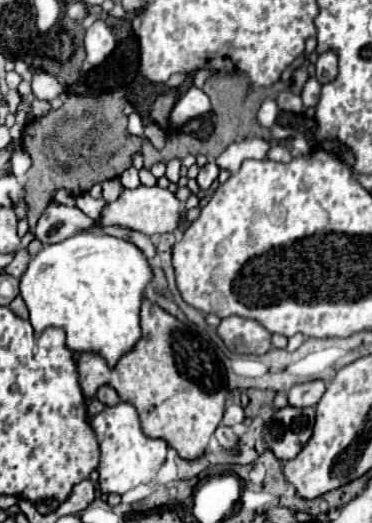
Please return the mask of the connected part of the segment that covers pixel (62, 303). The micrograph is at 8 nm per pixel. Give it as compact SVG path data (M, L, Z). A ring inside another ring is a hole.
M76 233L76 235L68 237L68 239L64 239L62 243L54 243L54 245L44 247L40 253L36 253L36 255L30 259L28 269L26 269L26 273L22 275L22 279L20 279L20 295L22 295L22 299L24 299L24 303L26 303L28 311L30 311L30 323L32 323L32 327L34 327L36 333L42 333L46 327L62 327L62 329L66 331L66 345L68 345L72 351L78 351L78 353L82 353L82 351L92 351L92 353L98 353L98 355L102 355L102 357L108 361L110 367L114 367L116 361L118 361L124 353L128 353L128 351L136 345L136 341L140 339L140 315L138 315L138 313L140 313L140 301L142 301L142 297L144 297L144 287L146 287L146 283L148 283L150 279L152 279L152 273L150 273L148 259L146 259L146 257L142 255L142 251L136 249L132 243L122 241L122 239L116 239L116 237L110 237L110 235L106 235L106 233Z

